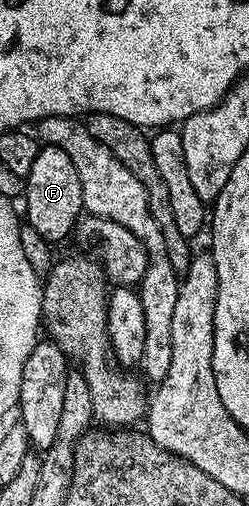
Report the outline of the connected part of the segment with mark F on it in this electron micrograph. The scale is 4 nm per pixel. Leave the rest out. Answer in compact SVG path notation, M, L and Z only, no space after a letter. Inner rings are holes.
M54 145L41 146L38 157L34 157L34 166L31 167L26 180L26 200L27 199L27 226L36 230L44 240L55 241L54 239L62 239L68 233L69 235L71 234L78 216L84 211L82 181L78 181L78 169L74 169L74 161L70 161L70 157L66 157L66 153L62 153L62 149L58 149Z

